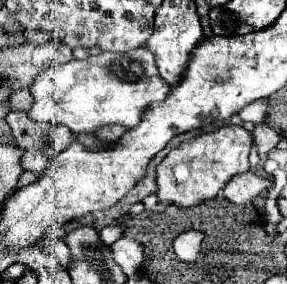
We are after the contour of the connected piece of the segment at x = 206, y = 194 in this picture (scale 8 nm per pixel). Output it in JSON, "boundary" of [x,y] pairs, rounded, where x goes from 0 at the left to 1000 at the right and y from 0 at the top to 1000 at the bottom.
{"boundary":[[[787,437],[746,465],[634,500],[620,521],[599,521],[544,592],[551,704],[613,718],[627,732],[662,732],[732,697],[753,697],[753,683],[815,613],[871,599],[864,549],[878,507],[878,472],[857,451],[815,437]]]}

